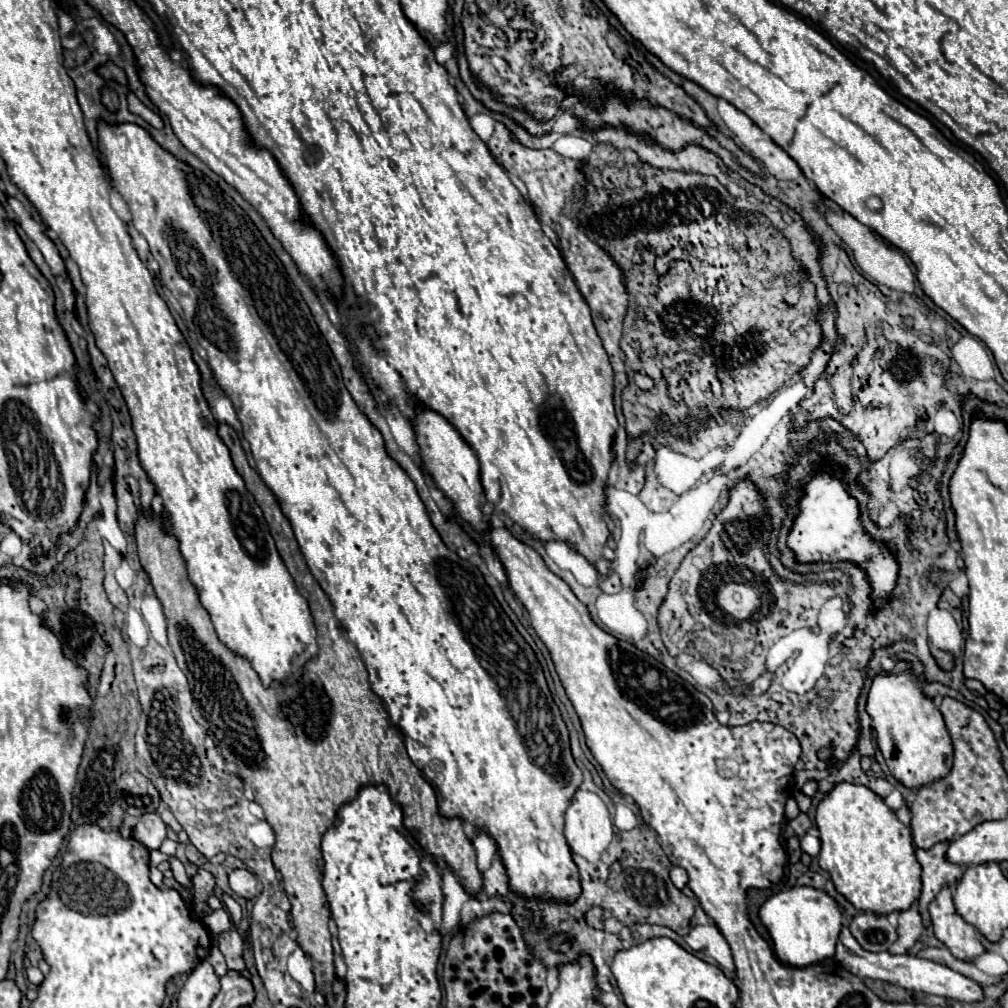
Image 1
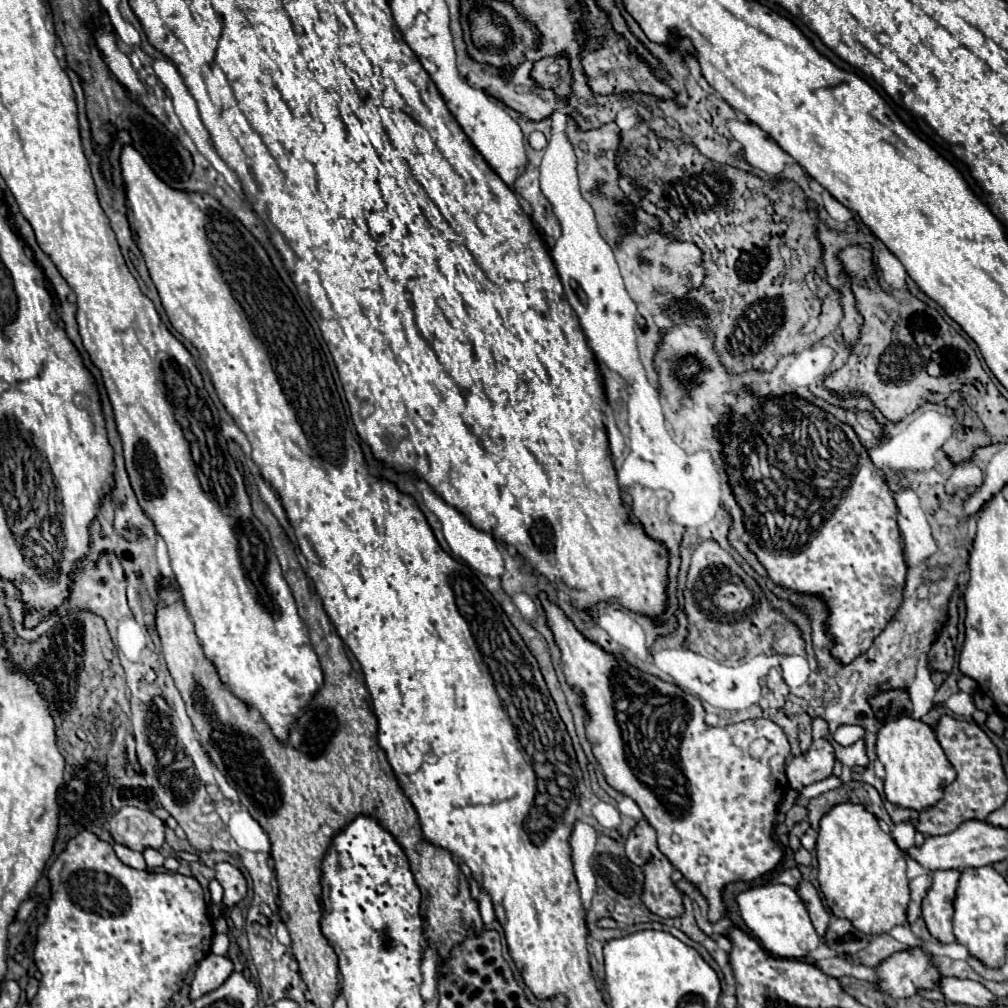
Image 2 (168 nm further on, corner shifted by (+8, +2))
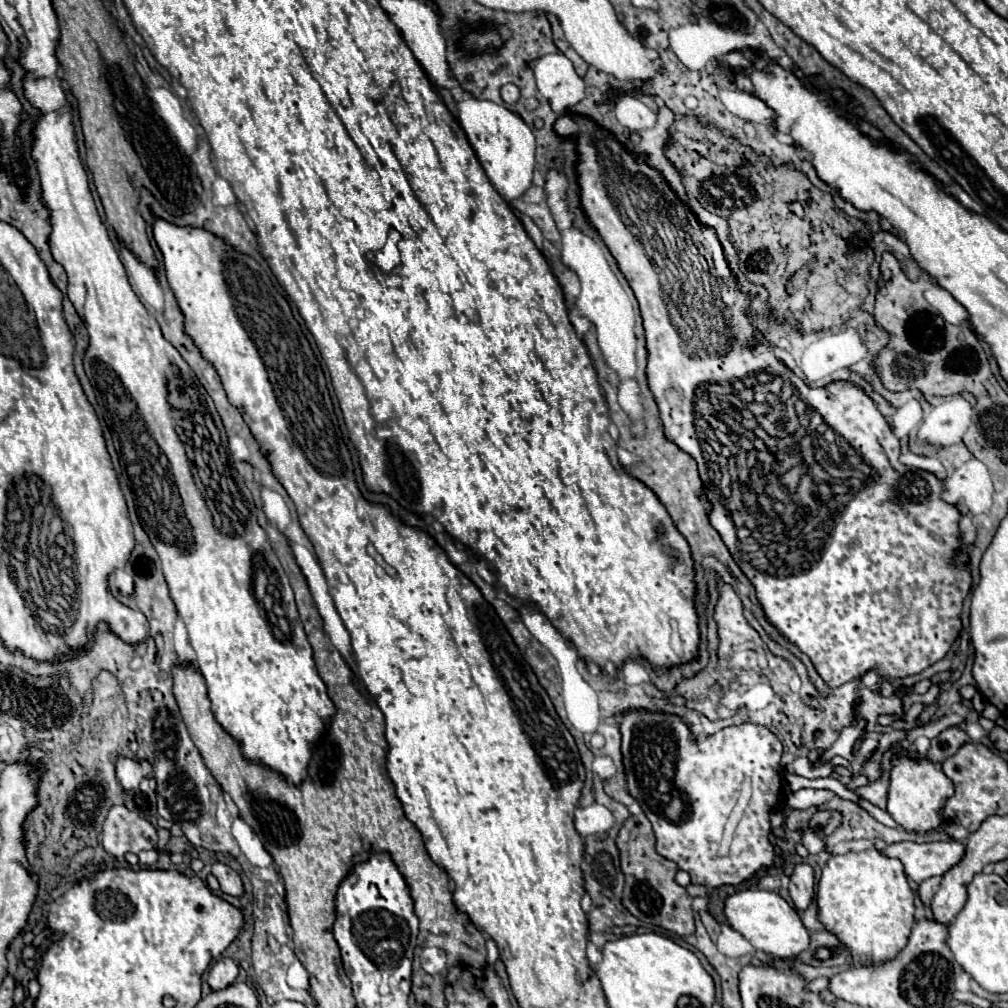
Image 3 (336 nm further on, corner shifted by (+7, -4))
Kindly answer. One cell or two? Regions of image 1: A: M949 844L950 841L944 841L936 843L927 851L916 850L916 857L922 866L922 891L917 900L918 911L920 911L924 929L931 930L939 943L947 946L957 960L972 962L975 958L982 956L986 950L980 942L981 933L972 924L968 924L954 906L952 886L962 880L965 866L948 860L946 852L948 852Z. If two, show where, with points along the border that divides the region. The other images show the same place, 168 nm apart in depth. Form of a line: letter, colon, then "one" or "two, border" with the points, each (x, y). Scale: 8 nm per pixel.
A: two, border (951, 887), (943, 887), (928, 904), (928, 913), (931, 921), (930, 929)

